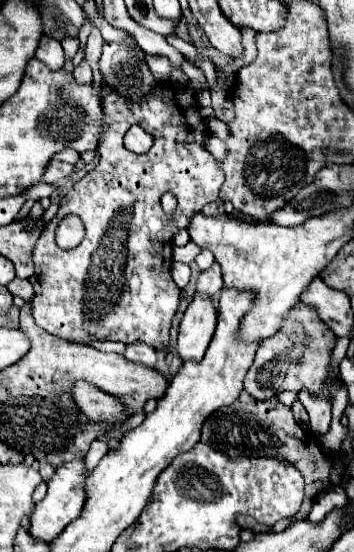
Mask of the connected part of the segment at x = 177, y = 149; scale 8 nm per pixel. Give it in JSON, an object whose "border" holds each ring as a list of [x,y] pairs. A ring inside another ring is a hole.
{"border":[[[170,80],[158,82],[158,86],[142,98],[140,104],[132,104],[118,94],[108,94],[102,100],[104,120],[98,144],[100,160],[94,170],[90,170],[74,188],[60,200],[58,214],[50,220],[42,236],[32,250],[34,274],[28,278],[34,286],[34,298],[30,300],[34,322],[48,334],[64,338],[76,344],[92,344],[96,340],[112,342],[144,342],[152,344],[156,350],[168,346],[170,322],[178,308],[180,288],[170,276],[172,268],[172,236],[178,228],[186,228],[196,212],[206,204],[218,200],[220,186],[224,182],[224,172],[216,166],[214,156],[204,148],[208,126],[198,116],[198,104],[186,86],[174,84]],[[132,124],[140,124],[146,132],[152,132],[154,146],[144,154],[134,154],[124,148],[124,134]],[[172,192],[178,200],[174,216],[166,216],[160,208],[160,196]],[[76,212],[84,222],[86,236],[74,250],[62,250],[54,242],[54,232],[60,220]]]}

